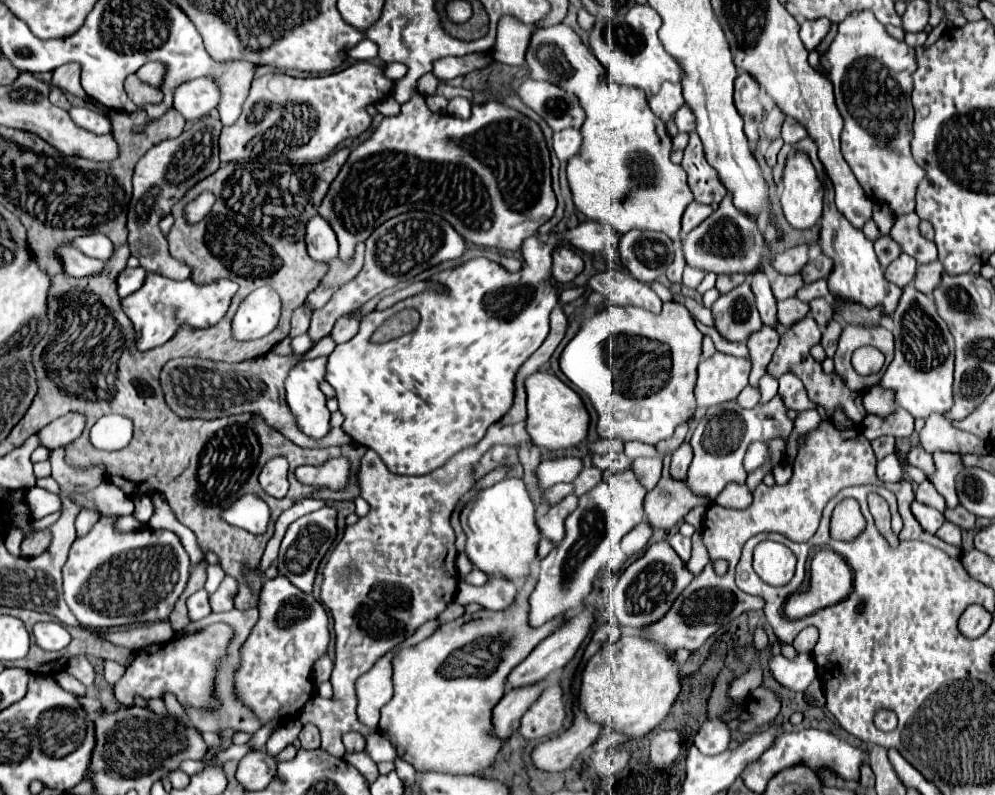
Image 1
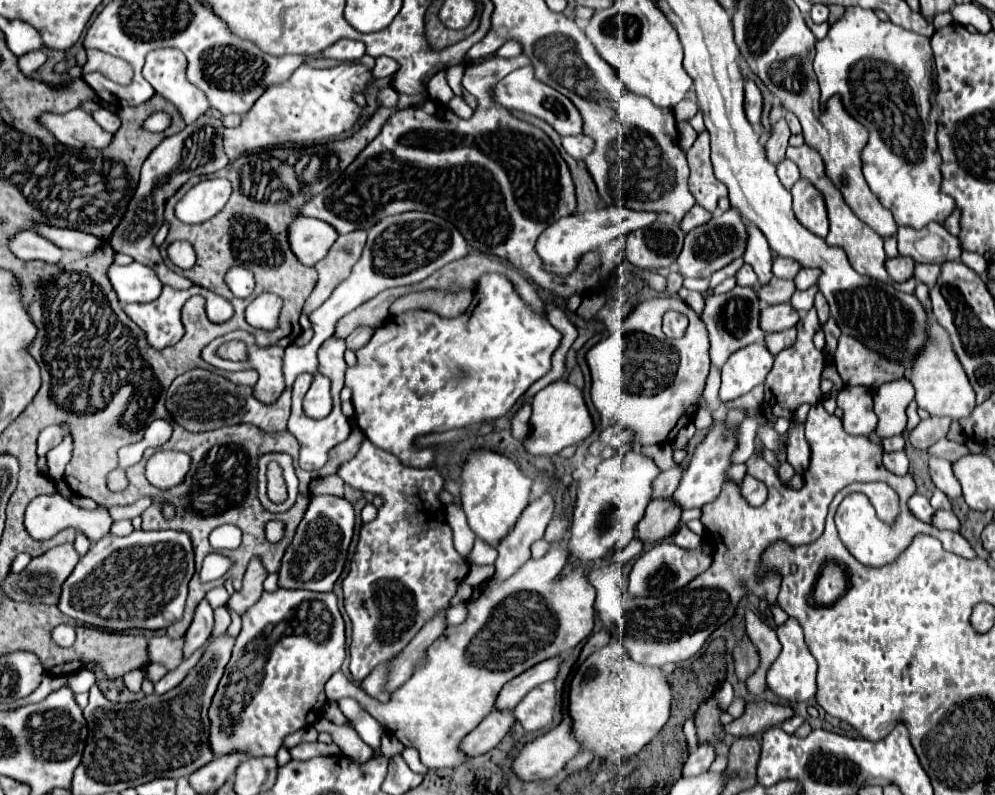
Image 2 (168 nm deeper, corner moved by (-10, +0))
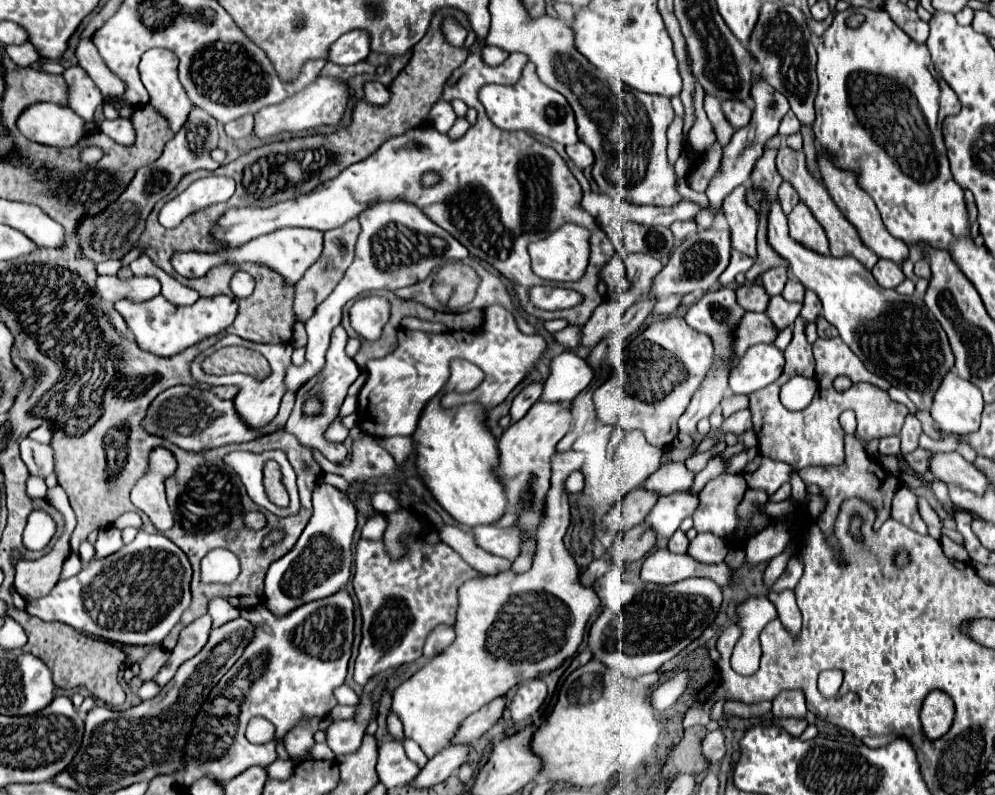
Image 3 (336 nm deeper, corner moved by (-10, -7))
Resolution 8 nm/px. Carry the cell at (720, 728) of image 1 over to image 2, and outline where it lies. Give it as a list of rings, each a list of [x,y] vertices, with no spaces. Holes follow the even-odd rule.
[[[702,744],[694,750],[690,750],[690,756],[682,768],[682,776],[690,778],[690,776],[698,776],[698,774],[706,772],[710,768],[710,764],[714,762],[714,758],[716,758],[714,744]]]

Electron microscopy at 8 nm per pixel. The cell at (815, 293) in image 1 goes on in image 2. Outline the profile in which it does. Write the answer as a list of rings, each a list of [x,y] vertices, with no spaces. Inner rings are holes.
[[[812,286],[812,288],[804,290],[804,292],[794,292],[792,298],[790,298],[790,306],[792,306],[796,312],[800,312],[800,314],[808,312],[808,310],[814,306],[814,296],[816,296],[816,292],[818,292],[818,286]]]

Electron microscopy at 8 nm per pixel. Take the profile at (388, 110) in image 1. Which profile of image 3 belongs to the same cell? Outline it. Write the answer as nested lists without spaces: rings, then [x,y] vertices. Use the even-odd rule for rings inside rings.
[[[368,81],[364,85],[364,93],[366,93],[366,101],[372,103],[372,105],[378,105],[378,107],[386,105],[388,97],[390,97],[388,89],[382,83],[378,83],[378,81]]]

